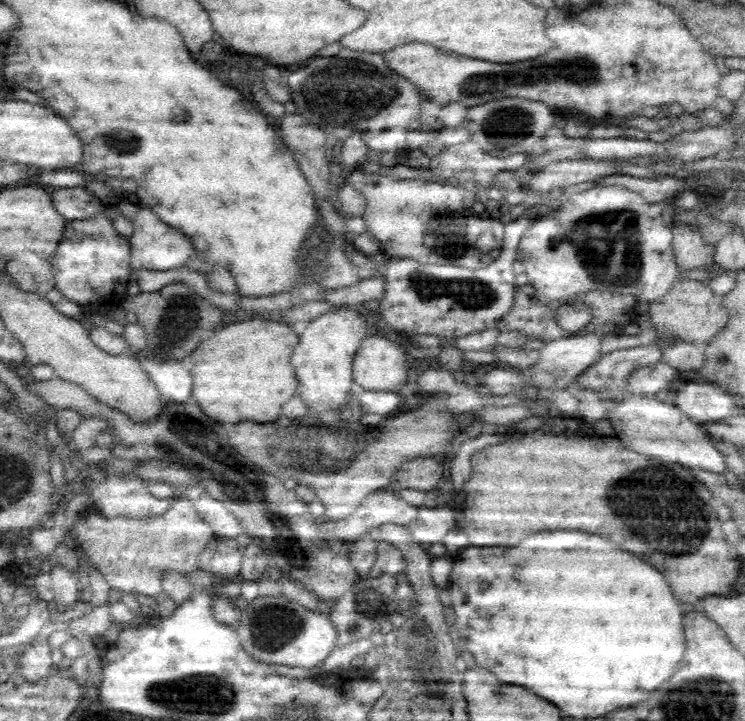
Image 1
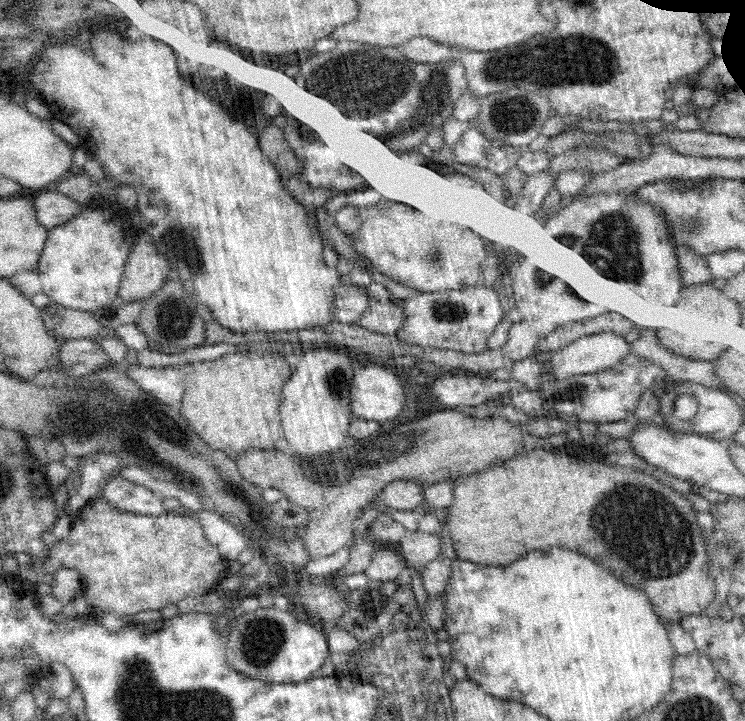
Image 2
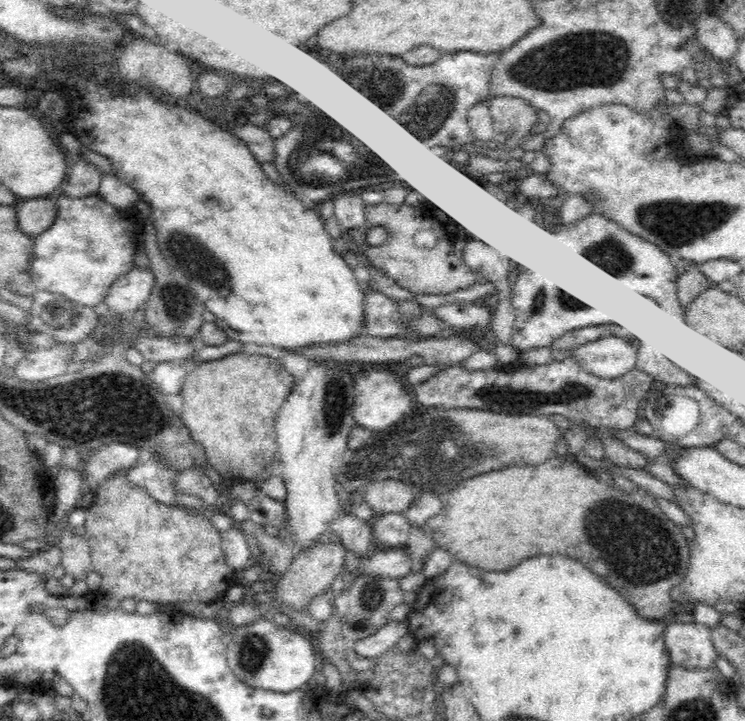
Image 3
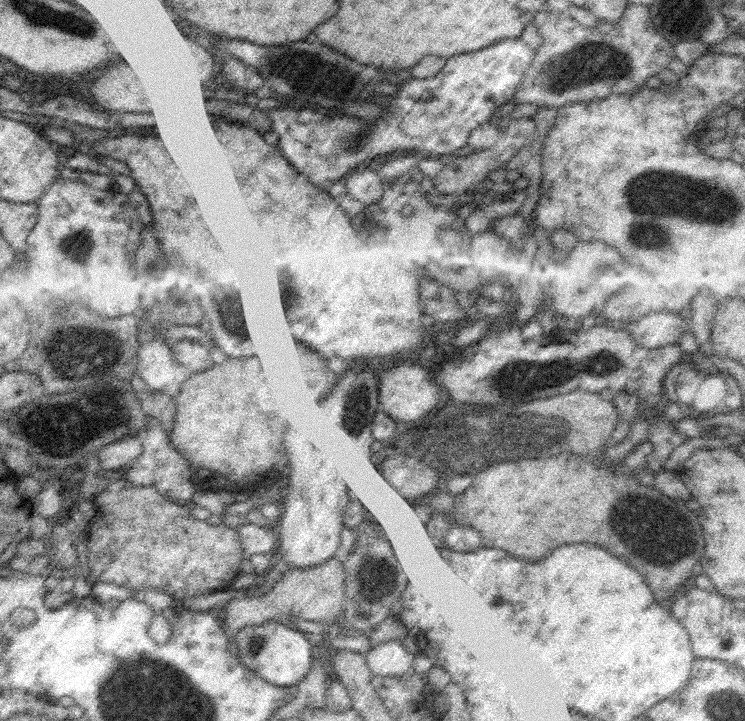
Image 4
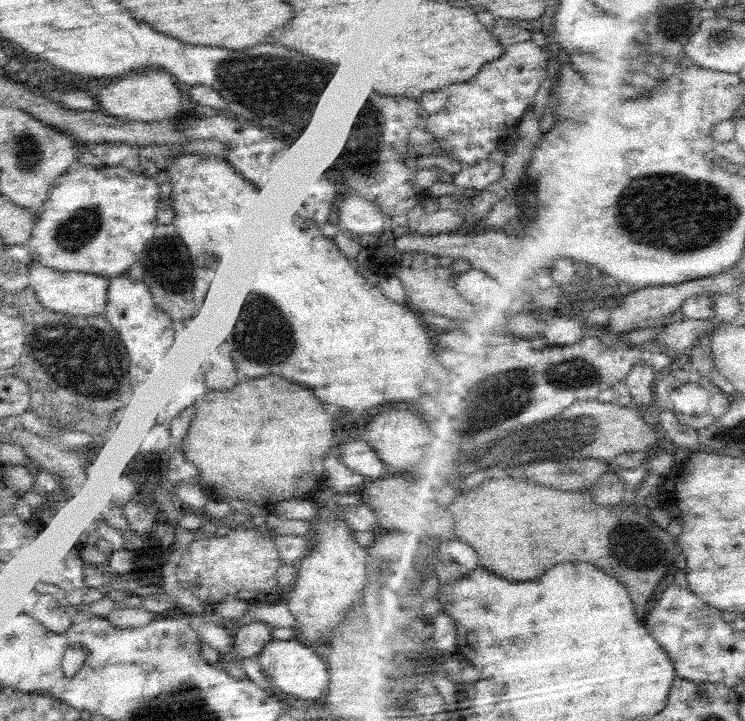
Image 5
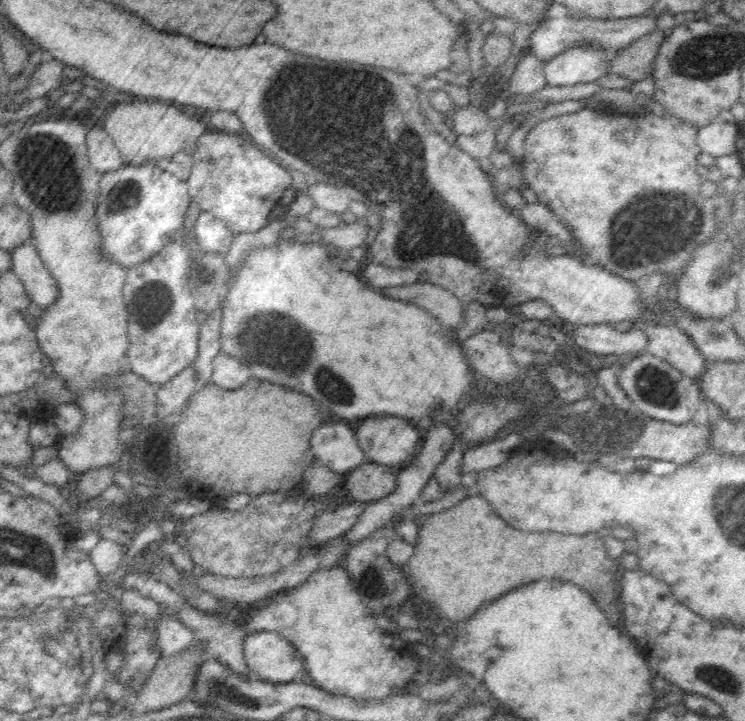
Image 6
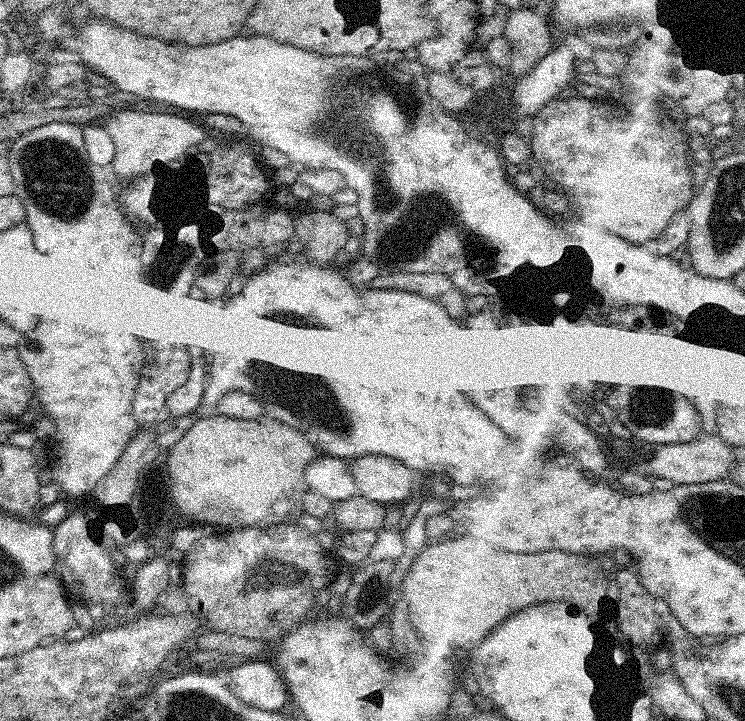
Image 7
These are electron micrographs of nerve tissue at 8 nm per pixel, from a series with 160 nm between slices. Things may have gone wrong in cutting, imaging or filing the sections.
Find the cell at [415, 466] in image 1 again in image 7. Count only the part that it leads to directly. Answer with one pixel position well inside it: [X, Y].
[357, 514]

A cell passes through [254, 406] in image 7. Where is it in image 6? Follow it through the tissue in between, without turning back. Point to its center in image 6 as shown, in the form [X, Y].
[229, 373]

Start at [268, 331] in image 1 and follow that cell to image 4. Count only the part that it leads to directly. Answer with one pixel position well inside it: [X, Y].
[231, 421]

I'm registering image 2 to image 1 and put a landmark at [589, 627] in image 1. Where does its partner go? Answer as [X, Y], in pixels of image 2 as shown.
[583, 639]

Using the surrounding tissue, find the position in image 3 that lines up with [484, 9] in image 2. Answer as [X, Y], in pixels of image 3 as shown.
[486, 9]

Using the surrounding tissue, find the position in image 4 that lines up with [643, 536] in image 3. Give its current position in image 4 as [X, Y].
[672, 514]

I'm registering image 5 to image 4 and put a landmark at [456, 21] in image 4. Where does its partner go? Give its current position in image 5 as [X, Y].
[452, 49]

